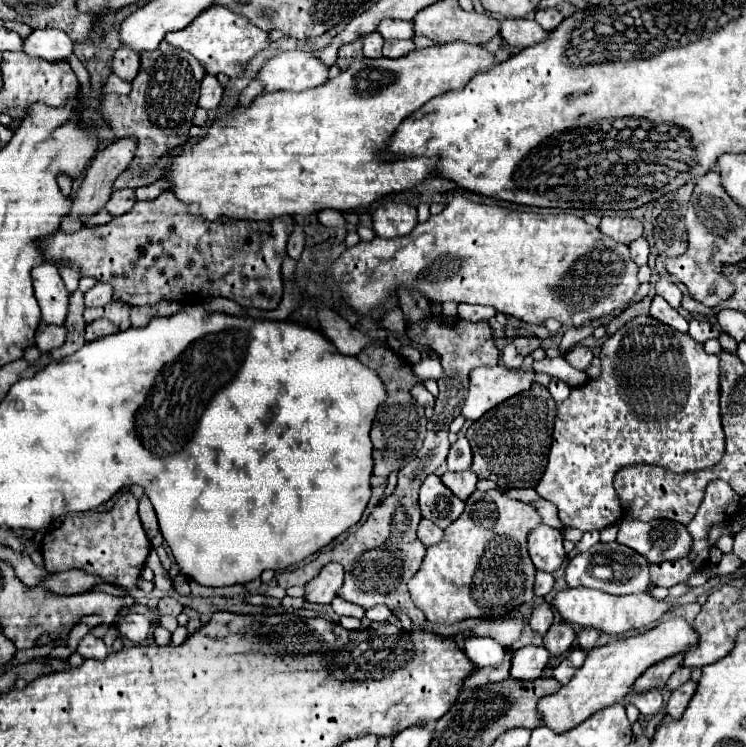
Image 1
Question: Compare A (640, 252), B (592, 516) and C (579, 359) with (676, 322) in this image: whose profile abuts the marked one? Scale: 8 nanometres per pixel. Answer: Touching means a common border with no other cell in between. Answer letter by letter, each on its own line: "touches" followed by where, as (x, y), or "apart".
A: apart
B: touches (666, 324)
C: apart

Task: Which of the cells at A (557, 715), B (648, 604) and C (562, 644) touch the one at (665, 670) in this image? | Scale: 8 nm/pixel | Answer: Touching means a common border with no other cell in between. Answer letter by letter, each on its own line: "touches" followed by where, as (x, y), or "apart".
A: touches (652, 666)
B: apart
C: apart

